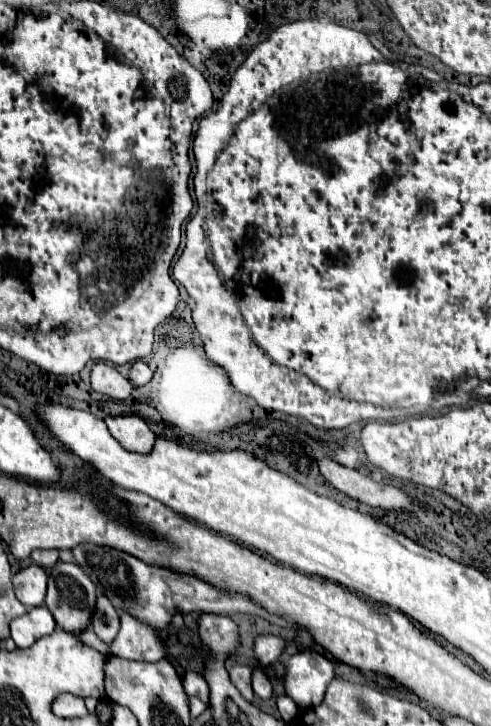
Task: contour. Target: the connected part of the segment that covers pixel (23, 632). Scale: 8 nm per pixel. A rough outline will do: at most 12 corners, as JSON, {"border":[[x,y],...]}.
{"border":[[45,606],[31,608],[11,622],[19,648],[33,646],[55,630]]}

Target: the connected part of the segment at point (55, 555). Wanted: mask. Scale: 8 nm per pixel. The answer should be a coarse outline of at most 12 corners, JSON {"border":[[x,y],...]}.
{"border":[[33,550],[31,560],[39,566],[53,566],[59,550]]}

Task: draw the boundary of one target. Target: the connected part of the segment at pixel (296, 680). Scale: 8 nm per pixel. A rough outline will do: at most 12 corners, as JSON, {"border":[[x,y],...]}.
{"border":[[303,650],[285,664],[285,694],[315,708],[337,662]]}

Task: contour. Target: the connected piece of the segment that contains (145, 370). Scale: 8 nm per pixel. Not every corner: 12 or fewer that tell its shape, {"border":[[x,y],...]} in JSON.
{"border":[[143,360],[133,362],[129,380],[145,386],[153,372]]}

